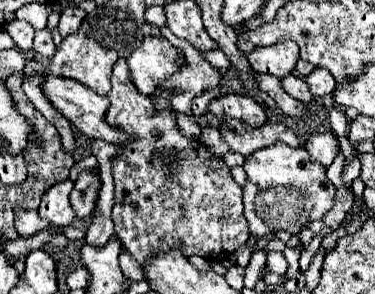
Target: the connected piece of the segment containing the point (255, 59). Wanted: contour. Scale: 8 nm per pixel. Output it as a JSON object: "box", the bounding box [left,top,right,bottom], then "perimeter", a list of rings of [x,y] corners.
{"box":[247,41,299,77],"perimeter":[[[279,41],[269,47],[257,47],[247,55],[247,59],[257,73],[285,77],[295,69],[295,63],[299,59],[299,47],[295,41]]]}

